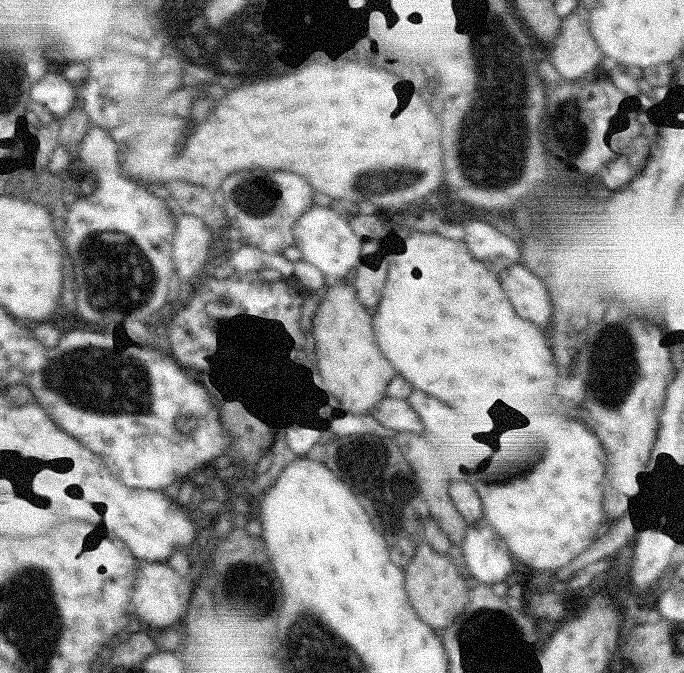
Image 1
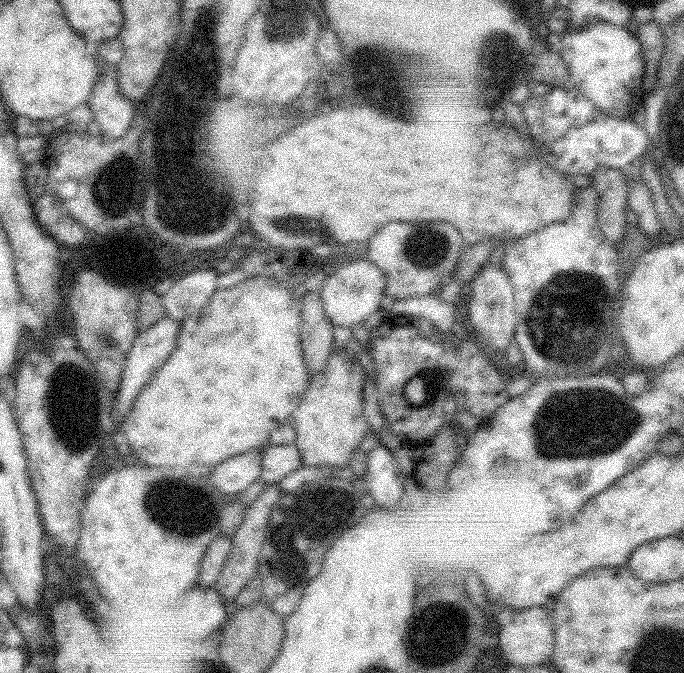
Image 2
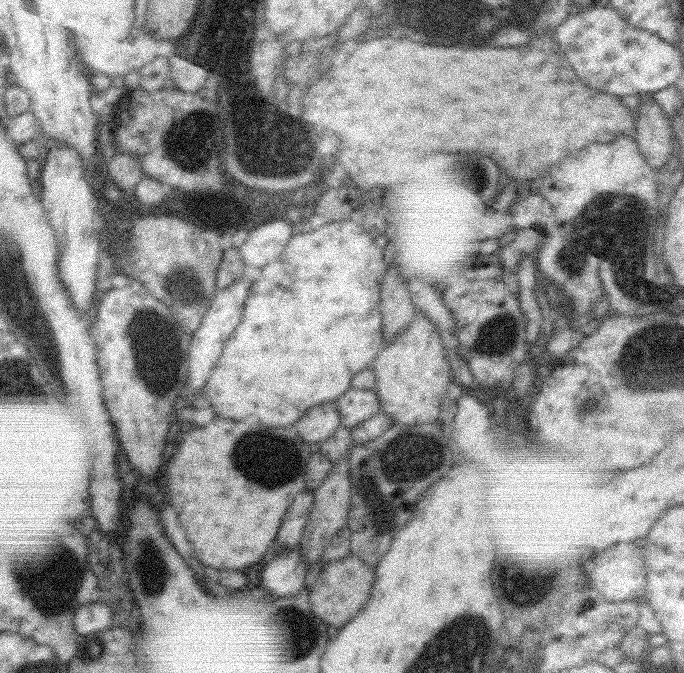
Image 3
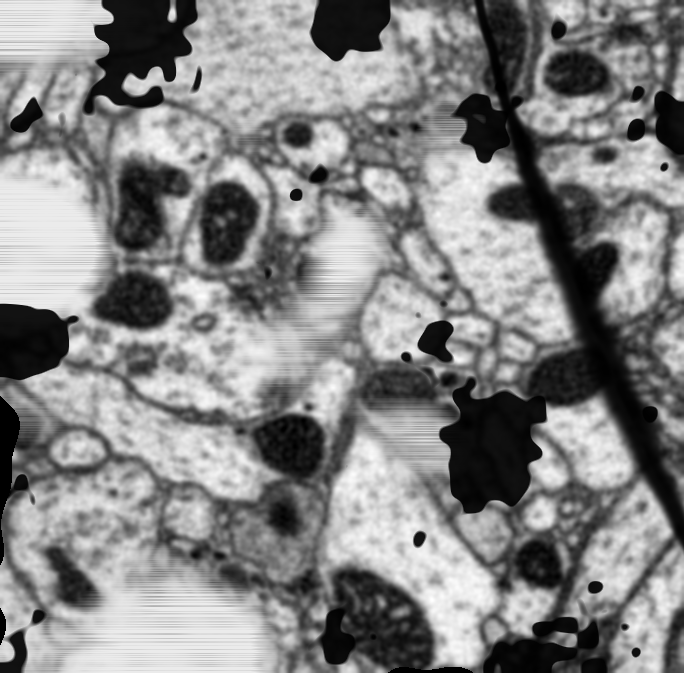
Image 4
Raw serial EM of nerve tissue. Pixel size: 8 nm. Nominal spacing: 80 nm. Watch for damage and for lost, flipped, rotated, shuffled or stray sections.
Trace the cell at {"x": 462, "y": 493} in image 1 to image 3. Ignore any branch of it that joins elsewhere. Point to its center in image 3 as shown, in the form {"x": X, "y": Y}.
{"x": 291, "y": 531}

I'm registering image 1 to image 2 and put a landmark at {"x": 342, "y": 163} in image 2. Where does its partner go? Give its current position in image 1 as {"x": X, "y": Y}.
{"x": 341, "y": 117}

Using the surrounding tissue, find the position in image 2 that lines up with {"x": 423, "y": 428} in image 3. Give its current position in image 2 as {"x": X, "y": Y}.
{"x": 337, "y": 485}

